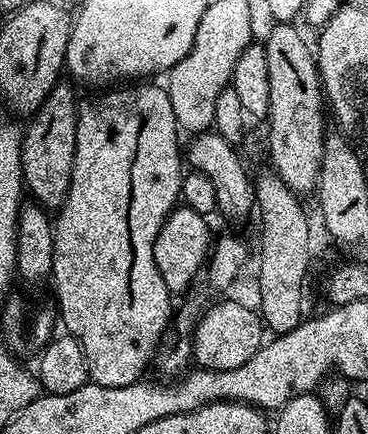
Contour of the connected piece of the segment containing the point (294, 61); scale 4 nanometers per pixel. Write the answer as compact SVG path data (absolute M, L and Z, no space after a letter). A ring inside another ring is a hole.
M275 23L264 46L268 53L268 109L265 118L270 119L270 132L266 135L266 147L270 150L269 166L280 177L280 181L295 193L313 192L318 185L318 170L324 153L324 136L328 128L322 124L324 96L322 80L318 77L318 61L315 52L306 44L306 39L289 23Z

